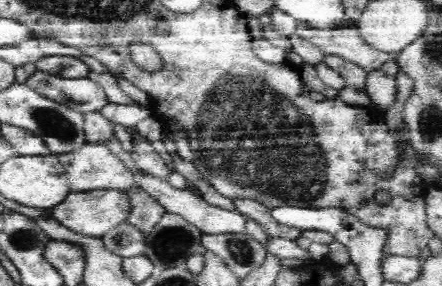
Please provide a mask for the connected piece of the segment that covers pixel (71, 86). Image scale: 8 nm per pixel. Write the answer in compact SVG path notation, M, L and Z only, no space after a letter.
M37 70L25 83L43 97L62 103L84 115L98 112L109 103L104 89L88 77L60 78Z

